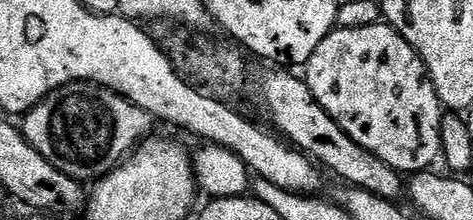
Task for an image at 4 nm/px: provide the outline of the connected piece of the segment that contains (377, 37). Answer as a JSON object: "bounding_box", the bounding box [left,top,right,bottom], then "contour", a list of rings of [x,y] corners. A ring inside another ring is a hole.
{"bounding_box":[304,23,444,175],"contour":[[[377,23],[360,29],[343,27],[331,31],[304,65],[304,78],[312,89],[312,97],[334,118],[336,125],[340,125],[356,145],[380,157],[394,171],[402,175],[418,174],[439,160],[444,108],[419,55],[391,25]]]}

